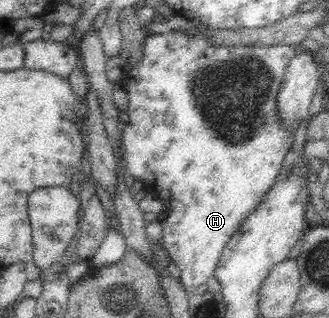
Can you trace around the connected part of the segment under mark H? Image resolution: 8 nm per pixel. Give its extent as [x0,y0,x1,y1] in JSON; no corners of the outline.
[117,29,297,297]

